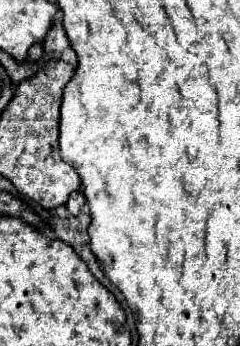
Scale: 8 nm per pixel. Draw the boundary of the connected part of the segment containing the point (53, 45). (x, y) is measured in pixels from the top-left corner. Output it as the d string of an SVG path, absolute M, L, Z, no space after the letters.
M57 20L55 28L51 28L45 38L45 52L63 52L65 48L69 48L69 40L65 36L61 20Z

